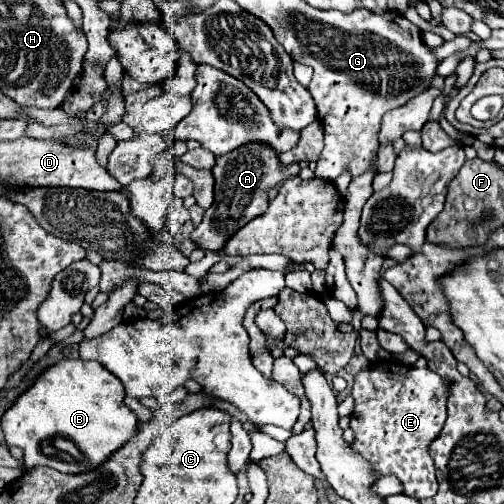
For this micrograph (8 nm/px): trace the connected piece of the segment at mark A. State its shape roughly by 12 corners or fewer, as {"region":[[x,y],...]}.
{"region":[[261,144],[217,156],[215,202],[191,232],[221,250],[299,174]]}

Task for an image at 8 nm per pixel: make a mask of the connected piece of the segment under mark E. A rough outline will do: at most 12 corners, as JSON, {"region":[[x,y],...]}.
{"region":[[369,364],[355,376],[351,444],[405,494],[431,498],[429,444],[447,382]]}

